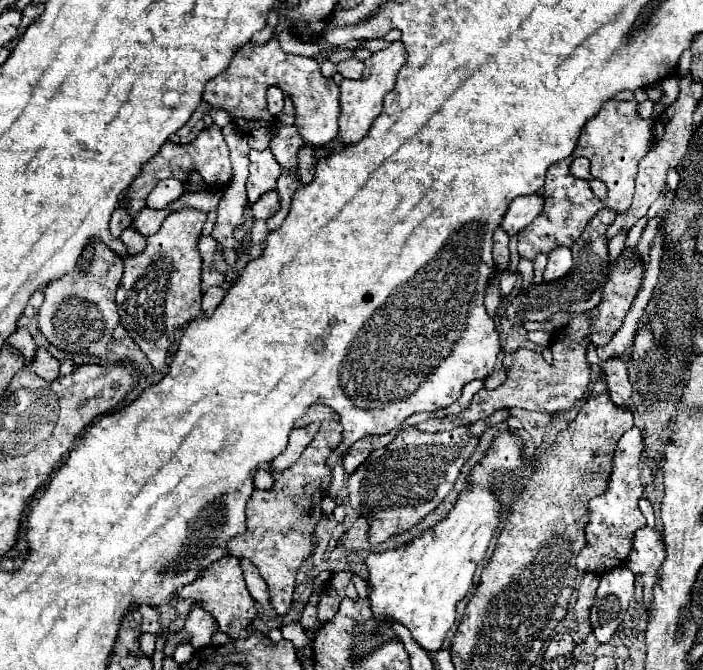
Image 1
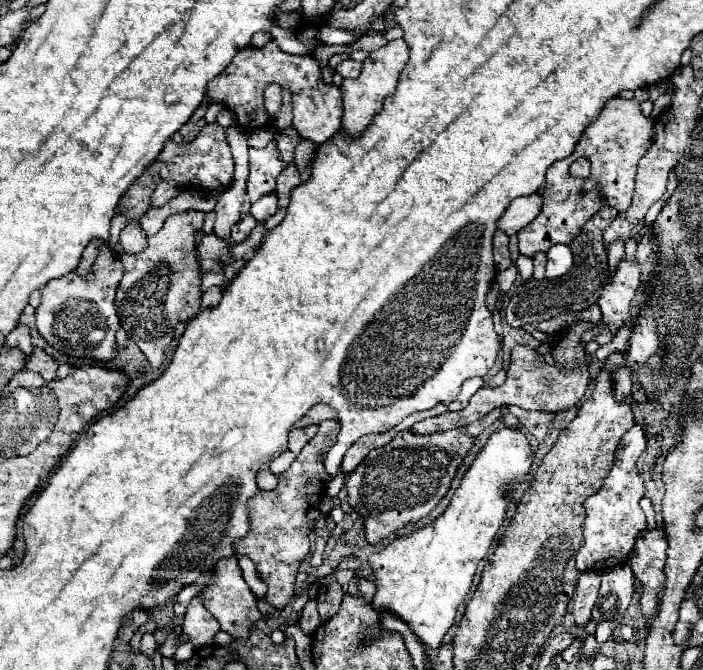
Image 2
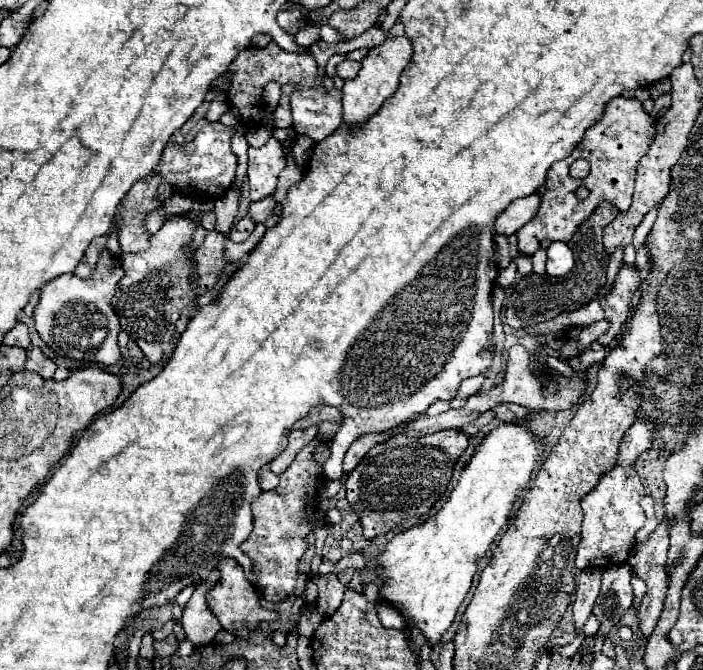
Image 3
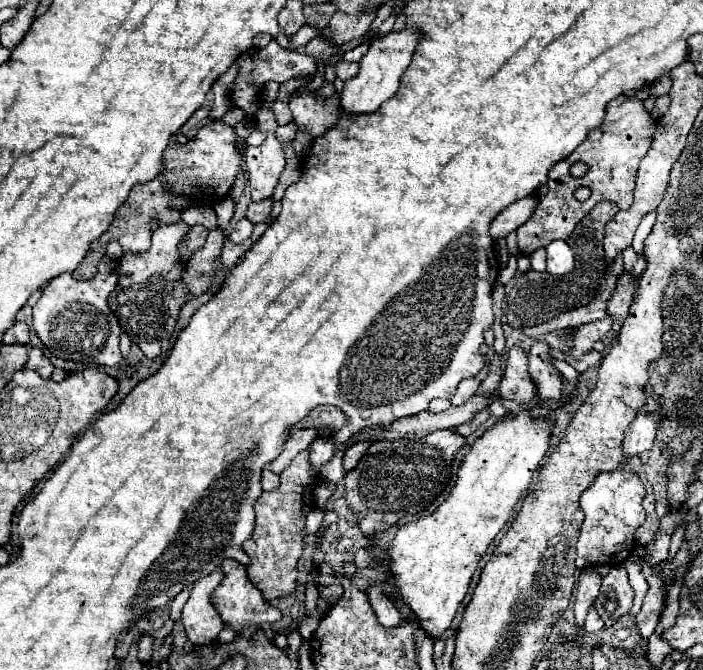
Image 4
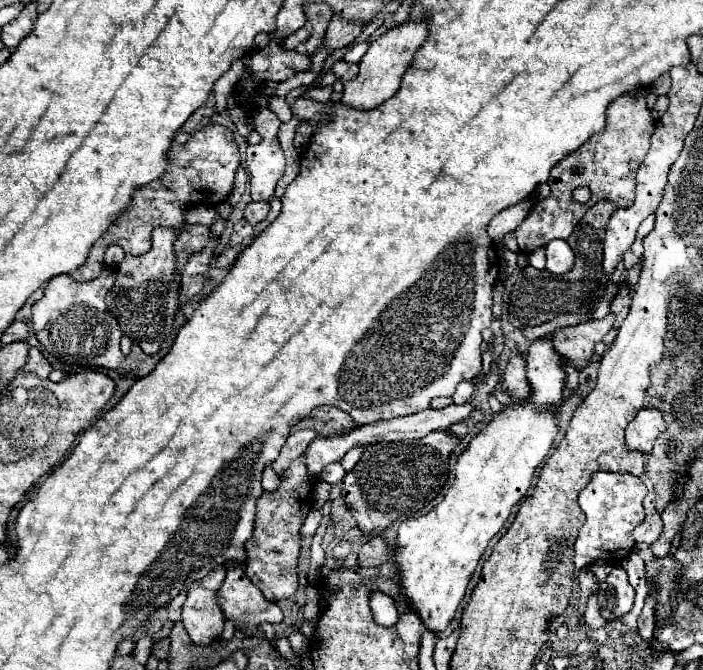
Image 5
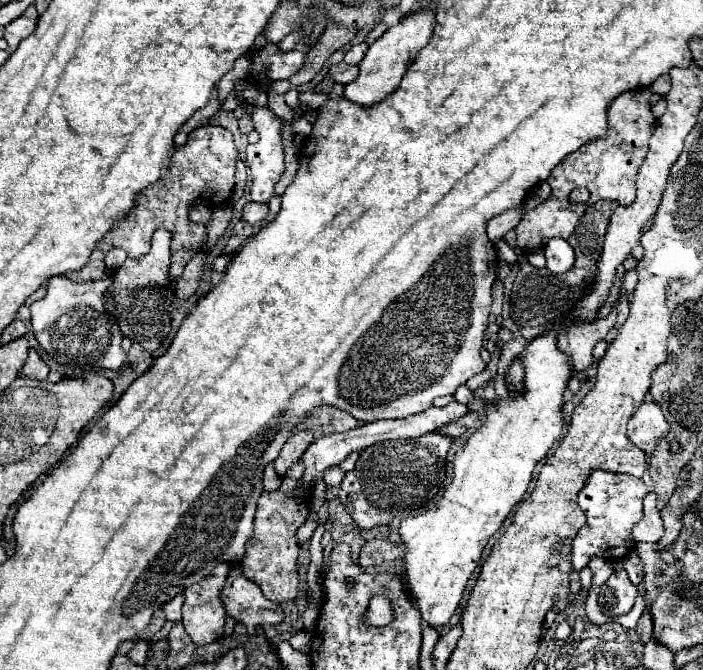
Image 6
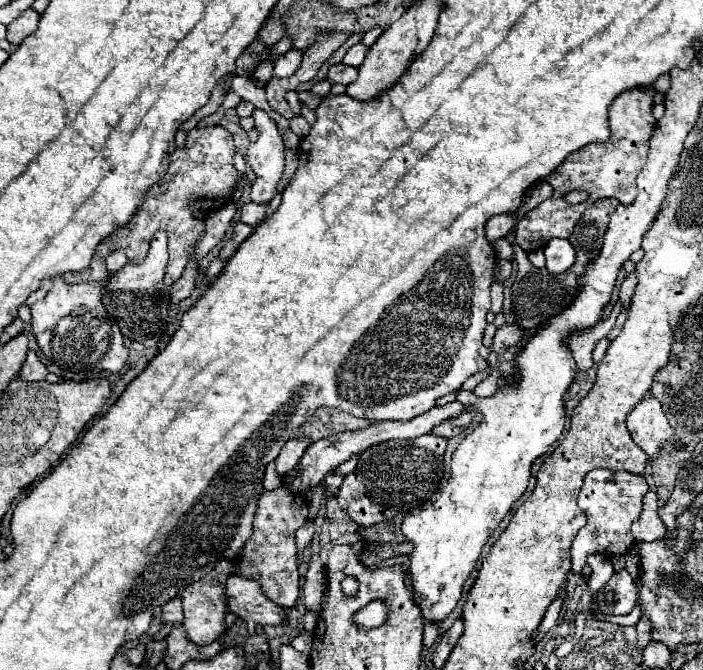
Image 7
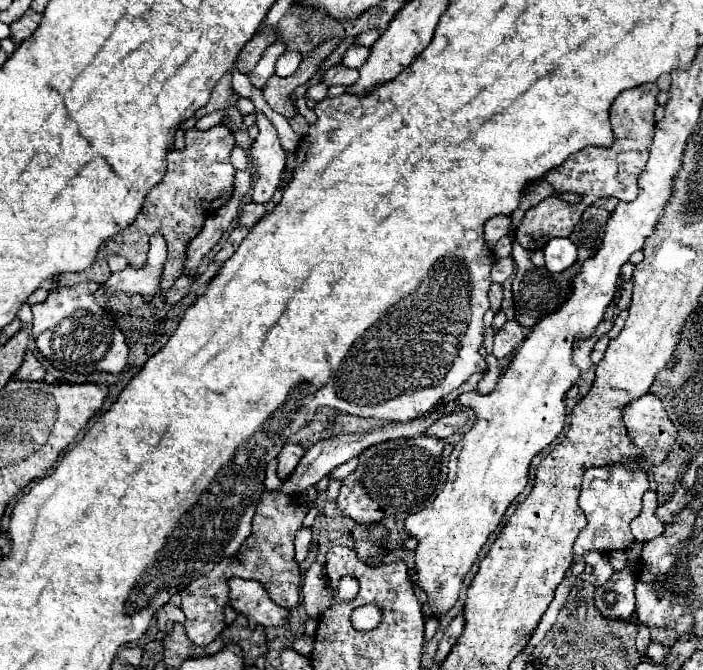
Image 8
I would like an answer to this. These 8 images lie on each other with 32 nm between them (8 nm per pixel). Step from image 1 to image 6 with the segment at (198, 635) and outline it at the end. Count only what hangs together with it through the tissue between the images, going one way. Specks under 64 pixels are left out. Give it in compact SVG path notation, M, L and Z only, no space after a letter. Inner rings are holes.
M222 562L200 582L184 590L184 626L192 642L198 646L212 644L224 632L226 612L222 608L220 592L229 570L230 565Z

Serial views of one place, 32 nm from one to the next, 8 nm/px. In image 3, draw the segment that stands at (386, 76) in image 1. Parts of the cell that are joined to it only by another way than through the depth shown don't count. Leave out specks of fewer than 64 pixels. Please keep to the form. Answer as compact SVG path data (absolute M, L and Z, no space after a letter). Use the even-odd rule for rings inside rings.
M406 36L400 38L388 38L382 46L368 52L368 56L362 60L362 68L356 78L344 80L342 88L342 104L344 104L344 122L352 128L358 128L360 124L368 122L372 114L376 114L386 98L390 98L398 88L398 78L402 70L408 66L412 54L412 44Z

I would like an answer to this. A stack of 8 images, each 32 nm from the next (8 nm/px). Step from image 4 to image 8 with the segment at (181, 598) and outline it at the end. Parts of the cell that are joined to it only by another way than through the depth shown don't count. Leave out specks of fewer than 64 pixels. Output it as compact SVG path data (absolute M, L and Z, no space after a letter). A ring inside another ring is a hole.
M168 602L168 604L162 606L162 610L160 610L160 614L158 614L158 628L160 628L160 630L166 628L166 620L172 620L172 622L184 622L184 612L180 610L178 604Z

